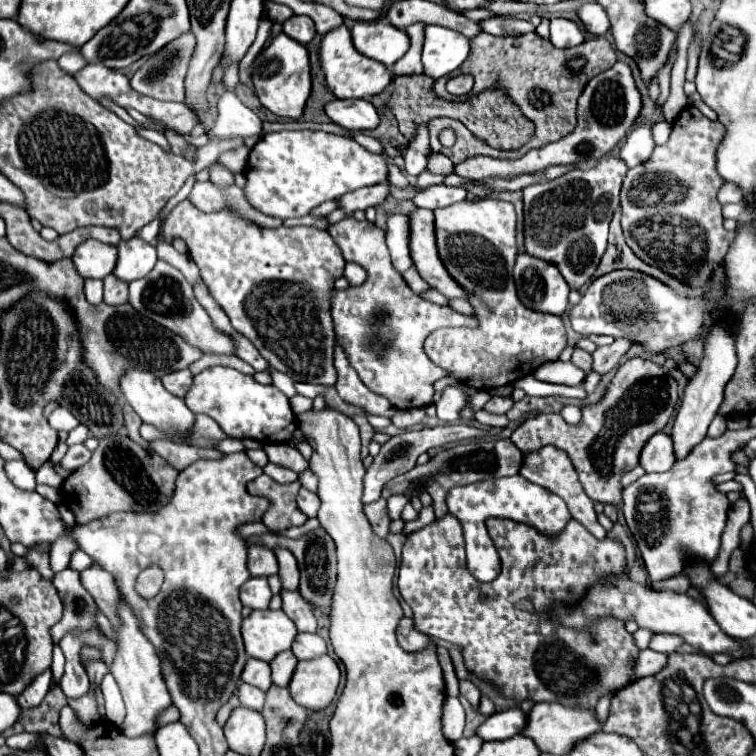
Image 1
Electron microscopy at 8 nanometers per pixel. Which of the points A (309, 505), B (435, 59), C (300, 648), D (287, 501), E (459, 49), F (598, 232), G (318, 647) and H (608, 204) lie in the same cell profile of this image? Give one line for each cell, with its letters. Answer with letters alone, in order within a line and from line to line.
A
B E
C G
D
F H

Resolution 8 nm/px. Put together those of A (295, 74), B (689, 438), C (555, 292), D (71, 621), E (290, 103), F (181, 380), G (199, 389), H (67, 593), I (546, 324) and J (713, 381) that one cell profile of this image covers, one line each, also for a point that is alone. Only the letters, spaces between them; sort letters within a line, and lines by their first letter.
A E
B J
C
D H
F
G
I

